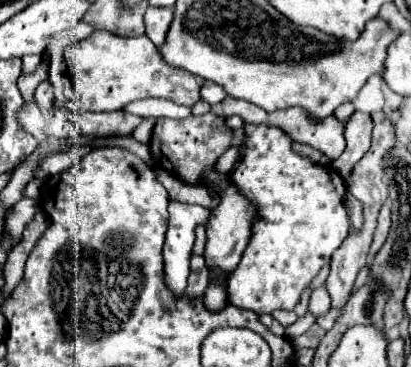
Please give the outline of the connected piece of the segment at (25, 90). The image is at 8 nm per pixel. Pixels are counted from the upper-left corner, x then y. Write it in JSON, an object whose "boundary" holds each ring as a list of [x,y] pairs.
{"boundary":[[[45,61],[39,65],[39,69],[33,75],[21,75],[19,77],[19,91],[21,91],[23,99],[25,99],[25,103],[33,101],[33,91],[43,79],[47,79],[47,65],[45,65]]]}

